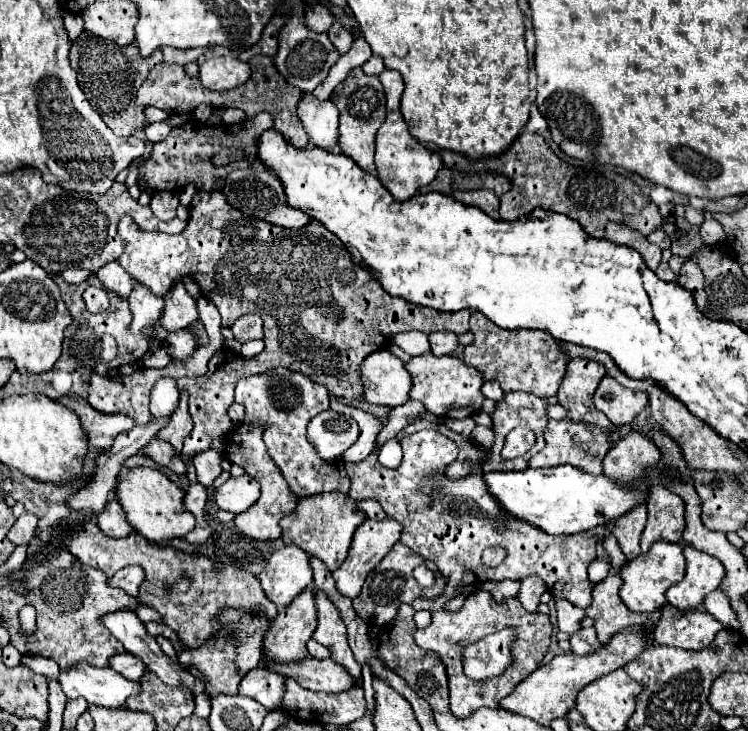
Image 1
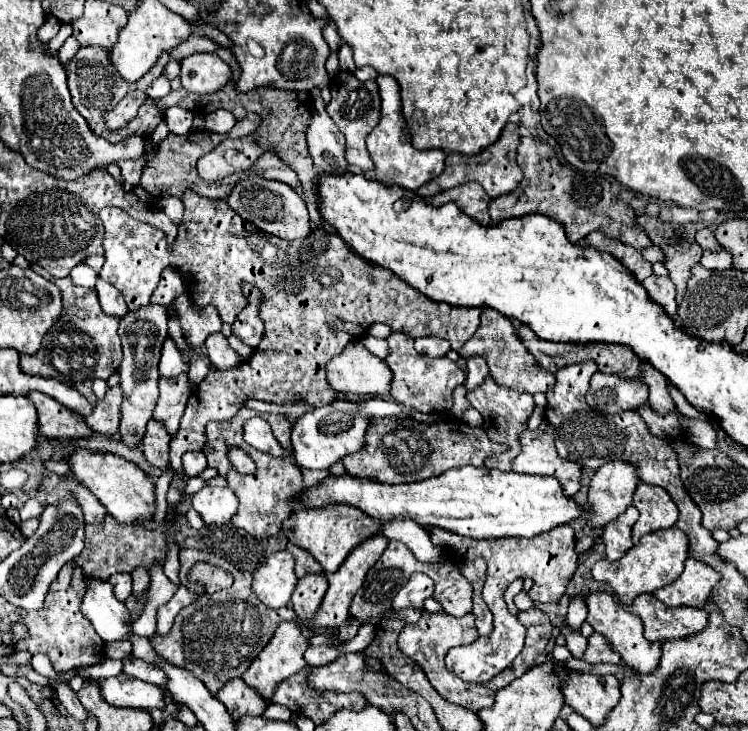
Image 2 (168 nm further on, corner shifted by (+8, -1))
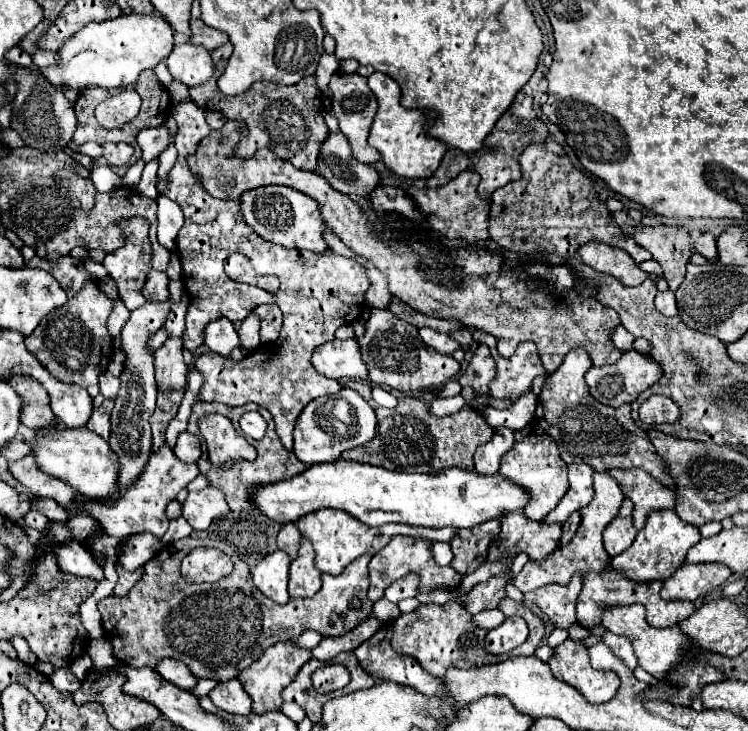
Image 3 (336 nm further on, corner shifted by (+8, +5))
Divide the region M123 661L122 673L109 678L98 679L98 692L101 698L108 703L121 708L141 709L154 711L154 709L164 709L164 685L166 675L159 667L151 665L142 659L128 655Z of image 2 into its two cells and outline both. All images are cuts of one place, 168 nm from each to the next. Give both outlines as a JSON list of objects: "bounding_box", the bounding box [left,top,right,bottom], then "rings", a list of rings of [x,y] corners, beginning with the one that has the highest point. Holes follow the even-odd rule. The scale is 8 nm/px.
[{"bounding_box":[122,655,166,687],"rings":[[[128,655],[128,657],[125,657],[122,661],[122,672],[125,673],[125,675],[160,687],[164,687],[166,684],[166,675],[159,667],[142,661],[142,659],[136,659],[131,655]]]},{"bounding_box":[98,672,165,712],"rings":[[[123,672],[107,679],[98,679],[98,692],[108,705],[115,707],[151,712],[164,709],[165,705],[163,687],[145,683]]]}]

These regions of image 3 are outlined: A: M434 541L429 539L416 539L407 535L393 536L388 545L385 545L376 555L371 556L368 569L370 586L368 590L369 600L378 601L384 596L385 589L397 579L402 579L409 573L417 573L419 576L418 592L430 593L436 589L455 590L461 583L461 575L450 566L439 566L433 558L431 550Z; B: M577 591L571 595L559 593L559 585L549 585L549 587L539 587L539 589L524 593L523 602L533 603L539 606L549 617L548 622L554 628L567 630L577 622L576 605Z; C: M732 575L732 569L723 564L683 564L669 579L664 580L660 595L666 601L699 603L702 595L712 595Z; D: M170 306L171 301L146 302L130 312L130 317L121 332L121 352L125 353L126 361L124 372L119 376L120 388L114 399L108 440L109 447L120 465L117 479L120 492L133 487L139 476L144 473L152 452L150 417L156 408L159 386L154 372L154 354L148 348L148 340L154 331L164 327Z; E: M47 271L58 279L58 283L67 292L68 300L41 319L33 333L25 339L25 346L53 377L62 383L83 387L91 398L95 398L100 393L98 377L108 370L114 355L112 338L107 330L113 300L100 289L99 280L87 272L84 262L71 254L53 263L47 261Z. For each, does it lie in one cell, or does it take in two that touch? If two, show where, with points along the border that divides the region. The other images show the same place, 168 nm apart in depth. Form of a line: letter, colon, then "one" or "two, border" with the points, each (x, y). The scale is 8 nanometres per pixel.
A: one
B: one
C: one
D: one
E: one

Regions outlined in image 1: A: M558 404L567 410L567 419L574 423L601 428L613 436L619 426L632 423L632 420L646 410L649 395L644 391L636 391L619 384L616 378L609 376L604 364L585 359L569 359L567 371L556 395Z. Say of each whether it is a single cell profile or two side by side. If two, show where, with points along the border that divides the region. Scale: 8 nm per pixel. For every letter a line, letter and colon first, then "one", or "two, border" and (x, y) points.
A: two, border (606, 373), (594, 390), (593, 404), (618, 426)

